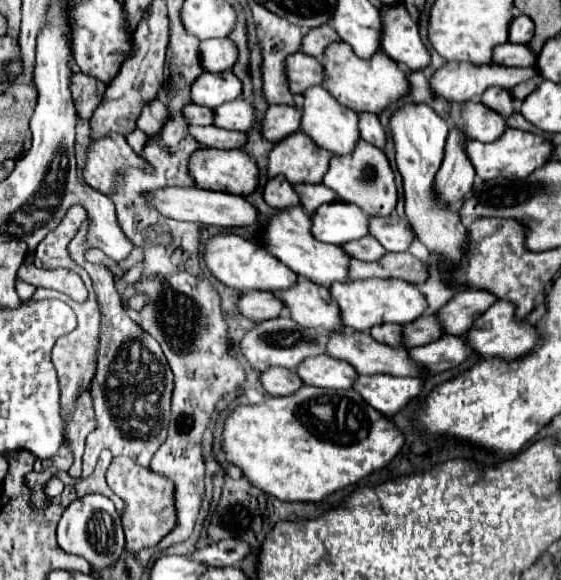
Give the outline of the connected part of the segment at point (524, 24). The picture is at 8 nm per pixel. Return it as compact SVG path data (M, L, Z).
M529 16L513 18L513 22L509 26L509 42L529 44L531 38L533 38L533 22L529 20Z

